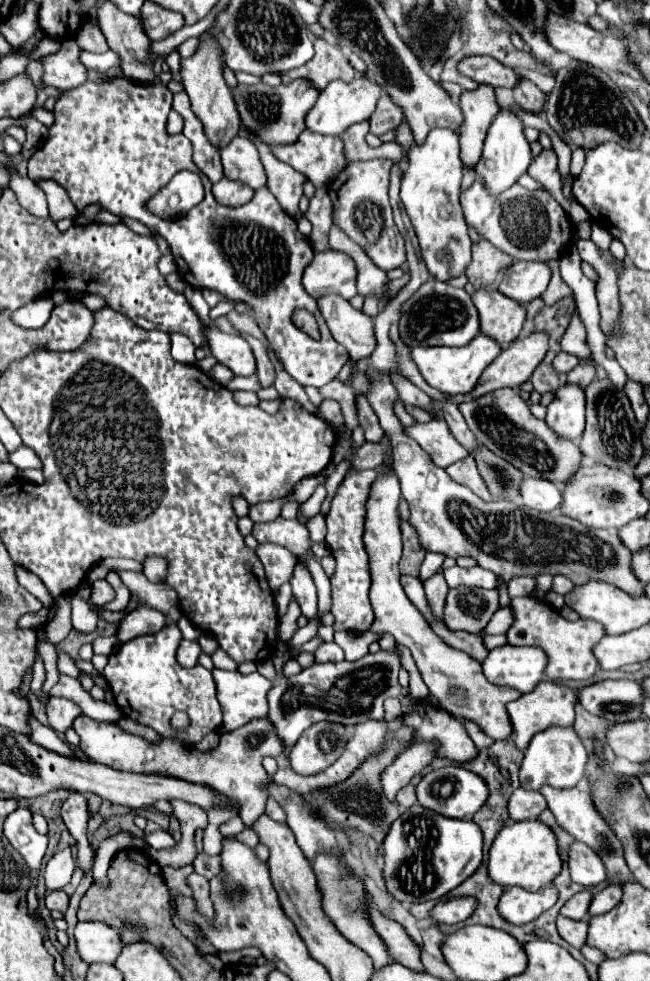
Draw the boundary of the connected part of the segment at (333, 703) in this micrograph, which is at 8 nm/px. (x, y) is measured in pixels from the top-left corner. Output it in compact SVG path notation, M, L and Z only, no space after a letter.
M392 646L390 650L380 650L376 654L368 652L356 662L314 662L300 674L276 682L268 692L268 716L276 726L280 740L284 742L284 752L288 754L292 744L306 728L322 720L340 722L344 726L360 724L366 720L382 720L386 698L404 700L408 696L408 688L402 688L398 682L398 670L400 652L396 652L396 646Z

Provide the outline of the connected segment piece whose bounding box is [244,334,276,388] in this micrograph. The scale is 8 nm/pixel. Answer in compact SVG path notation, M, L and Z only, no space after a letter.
M244 336L246 340L248 340L248 344L252 346L252 350L254 350L254 356L256 356L256 364L258 364L258 370L256 370L256 376L258 376L258 380L260 380L260 384L262 384L262 388L268 388L268 386L272 386L274 384L274 380L276 380L276 372L274 372L274 366L272 366L272 362L268 360L268 356L266 356L266 348L262 346L262 342L260 340L256 340L256 338L252 338L252 336Z

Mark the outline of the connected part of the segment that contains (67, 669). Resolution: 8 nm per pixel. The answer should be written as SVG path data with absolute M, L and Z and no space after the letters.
M61 652L58 655L57 668L60 673L69 675L76 679L78 679L81 673L84 673L75 666L75 661L65 652Z

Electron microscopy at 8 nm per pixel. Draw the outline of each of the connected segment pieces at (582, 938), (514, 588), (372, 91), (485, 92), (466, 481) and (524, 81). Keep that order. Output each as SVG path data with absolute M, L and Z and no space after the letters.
M566 916L556 918L558 934L574 948L582 948L588 936L588 924L584 920L568 920Z
M515 577L508 582L510 599L531 595L536 587L536 579L532 577Z
M356 76L350 84L336 80L320 92L318 102L306 116L306 128L324 136L342 136L346 128L350 128L356 122L364 122L372 116L378 98L380 98L380 86L374 80L366 80L362 76Z
M482 84L474 90L466 90L460 98L460 108L464 114L464 124L460 128L460 158L464 166L476 166L486 132L500 110L494 88Z
M472 456L454 462L452 466L446 468L446 472L448 472L448 476L450 476L452 480L456 480L458 484L468 486L468 488L470 488L476 496L480 496L482 500L490 500L490 492L488 492L484 480L482 480L482 476L480 476L480 472L478 472L476 462L474 462Z
M520 76L520 84L514 90L514 102L520 108L538 114L544 104L544 94L532 80L528 80L526 76Z

